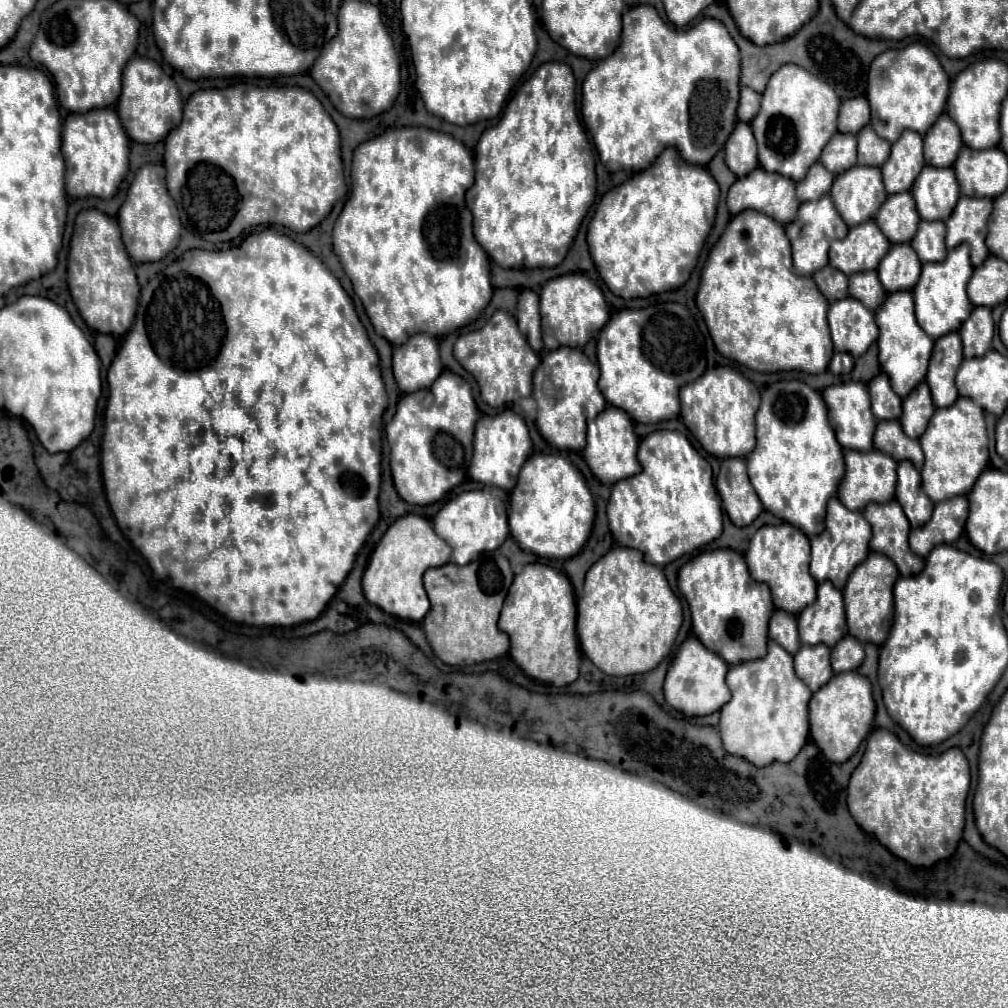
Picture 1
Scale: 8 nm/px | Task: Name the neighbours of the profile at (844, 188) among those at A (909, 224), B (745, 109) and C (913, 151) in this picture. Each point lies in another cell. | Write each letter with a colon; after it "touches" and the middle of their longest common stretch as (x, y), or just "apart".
A: touches (880, 206)
B: apart
C: touches (883, 183)

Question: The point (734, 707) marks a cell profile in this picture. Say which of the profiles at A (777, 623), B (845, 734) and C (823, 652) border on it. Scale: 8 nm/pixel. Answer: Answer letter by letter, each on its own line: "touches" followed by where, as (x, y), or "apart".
A: touches (781, 646)
B: touches (808, 716)
C: touches (798, 676)

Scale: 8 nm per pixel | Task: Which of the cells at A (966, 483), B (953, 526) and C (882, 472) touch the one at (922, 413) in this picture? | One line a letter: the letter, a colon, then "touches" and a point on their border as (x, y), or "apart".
A: touches (927, 423)
B: apart
C: apart

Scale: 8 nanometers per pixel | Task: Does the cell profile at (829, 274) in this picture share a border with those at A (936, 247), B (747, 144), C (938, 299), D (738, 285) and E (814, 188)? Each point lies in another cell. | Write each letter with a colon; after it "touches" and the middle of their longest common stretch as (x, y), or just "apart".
A: apart
B: apart
C: apart
D: touches (819, 290)
E: apart

